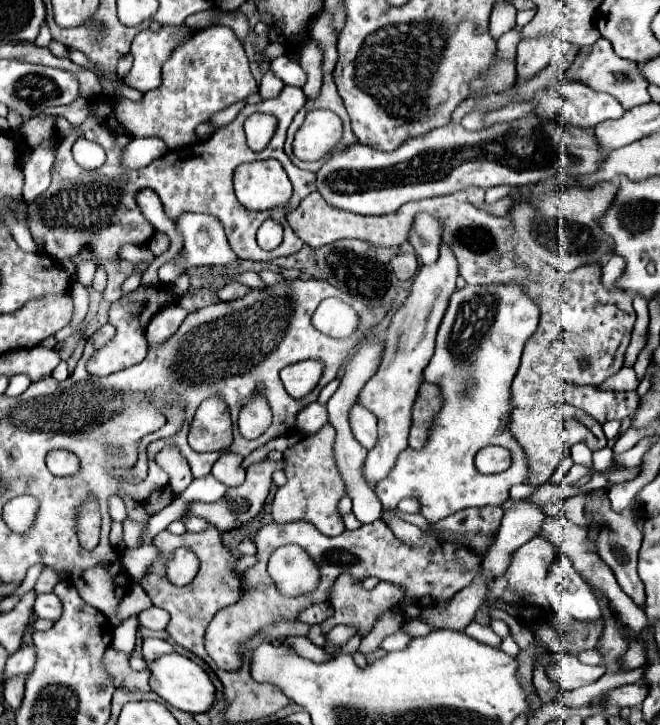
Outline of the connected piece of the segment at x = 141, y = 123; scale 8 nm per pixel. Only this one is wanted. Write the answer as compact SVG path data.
M228 26L204 28L194 38L180 44L166 60L162 76L162 86L146 92L142 102L118 98L116 112L118 120L132 136L158 136L170 150L196 144L198 136L194 130L198 124L208 122L216 112L258 90L242 42Z

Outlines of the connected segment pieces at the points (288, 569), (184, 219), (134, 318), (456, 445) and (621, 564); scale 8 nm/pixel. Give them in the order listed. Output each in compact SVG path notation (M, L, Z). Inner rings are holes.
M282 546L272 552L268 572L274 578L278 590L286 596L308 594L316 588L320 578L316 564L300 546Z
M182 214L176 228L184 236L182 268L192 266L228 266L240 258L228 246L224 226L212 214Z
M158 284L158 286L152 286L152 288L142 288L142 286L140 286L138 290L134 290L134 292L130 292L130 294L124 294L118 302L114 302L114 304L110 306L110 312L108 312L108 316L110 316L108 322L116 328L116 336L114 336L110 342L106 342L106 344L94 354L90 372L92 372L94 376L108 376L108 374L118 372L118 370L124 370L124 368L128 368L128 366L132 366L132 364L138 364L138 362L146 356L146 352L148 352L148 344L146 344L146 340L144 340L144 330L146 330L150 318L152 318L160 308L172 304L172 302L174 302L174 296L176 296L176 294L174 294L170 288Z
M464 286L452 294L452 302L448 306L448 314L444 314L438 338L436 338L436 352L430 364L424 368L424 380L436 384L442 392L442 406L434 414L432 428L428 434L428 442L424 448L414 450L406 448L394 466L394 470L380 482L374 490L384 508L396 508L398 502L406 496L420 498L422 516L436 524L442 518L456 514L464 508L482 508L482 506L502 506L508 500L508 492L514 484L528 484L530 478L530 462L524 448L510 432L510 418L512 418L512 380L520 366L520 356L528 338L536 332L538 326L538 308L518 286ZM488 444L504 446L512 452L512 466L500 474L480 474L474 466L474 456L480 448Z
M586 494L586 502L584 502L584 518L586 522L594 522L594 524L600 524L600 534L594 538L594 548L598 552L598 556L612 568L620 588L638 604L642 606L644 604L644 584L640 584L640 578L638 578L638 550L640 550L640 542L642 542L642 534L640 534L640 528L636 524L636 520L630 516L630 512L614 512L612 506L610 506L610 500L608 500L608 494Z

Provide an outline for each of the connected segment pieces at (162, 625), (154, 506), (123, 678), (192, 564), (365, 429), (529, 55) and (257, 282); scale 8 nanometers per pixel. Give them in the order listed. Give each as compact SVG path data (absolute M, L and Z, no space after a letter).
M152 606L152 608L144 610L144 612L140 612L138 620L140 620L142 626L146 626L150 630L166 630L170 616L168 616L166 610L160 610L160 608Z
M162 488L162 490L154 492L154 494L150 496L150 516L156 514L158 510L162 510L164 506L168 506L170 502L172 502L172 492L170 492L170 488Z
M106 648L104 658L102 658L102 666L104 666L104 672L108 674L110 682L114 684L114 688L138 690L138 692L151 690L149 684L150 671L146 669L142 672L134 672L128 666L128 658L124 654L116 652L114 648Z
M178 548L178 550L174 550L174 554L170 556L170 560L166 564L166 578L174 586L184 586L184 584L192 582L196 570L198 570L196 554L192 554L188 548Z
M352 406L350 410L350 426L354 438L368 450L376 446L378 440L378 430L376 430L376 416L362 406Z
M536 38L518 44L516 56L516 76L518 82L534 78L540 70L544 70L550 62L550 38Z
M244 272L244 274L238 274L234 278L226 278L226 280L236 280L236 282L244 282L246 286L250 288L256 288L256 290L266 290L266 284L262 282L262 278L254 272Z

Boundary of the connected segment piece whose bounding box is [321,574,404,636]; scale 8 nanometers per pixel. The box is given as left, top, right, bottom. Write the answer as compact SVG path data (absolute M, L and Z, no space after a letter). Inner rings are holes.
M340 574L332 584L330 596L328 596L328 604L332 606L334 614L321 623L322 632L326 634L338 624L350 624L350 626L358 628L360 636L368 634L370 628L374 626L374 616L378 616L384 610L388 610L390 606L402 602L402 598L404 598L404 592L400 590L400 586L394 586L390 582L380 582L376 588L366 590L360 580L354 580L350 574ZM396 590L398 590L398 598L396 598Z

